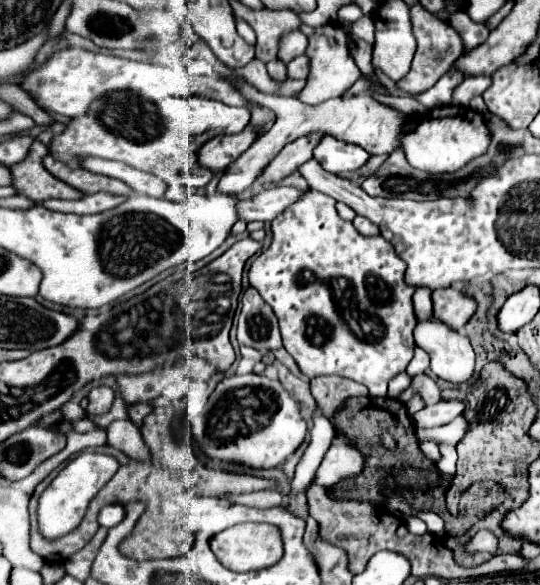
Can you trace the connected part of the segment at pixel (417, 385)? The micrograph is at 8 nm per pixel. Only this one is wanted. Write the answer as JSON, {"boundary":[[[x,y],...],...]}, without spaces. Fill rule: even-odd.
{"boundary":[[[420,374],[420,376],[412,376],[412,382],[410,386],[402,392],[400,400],[402,402],[408,402],[414,394],[420,394],[424,398],[424,404],[434,404],[440,400],[440,390],[436,386],[436,382],[432,378],[428,378],[426,374]]]}

